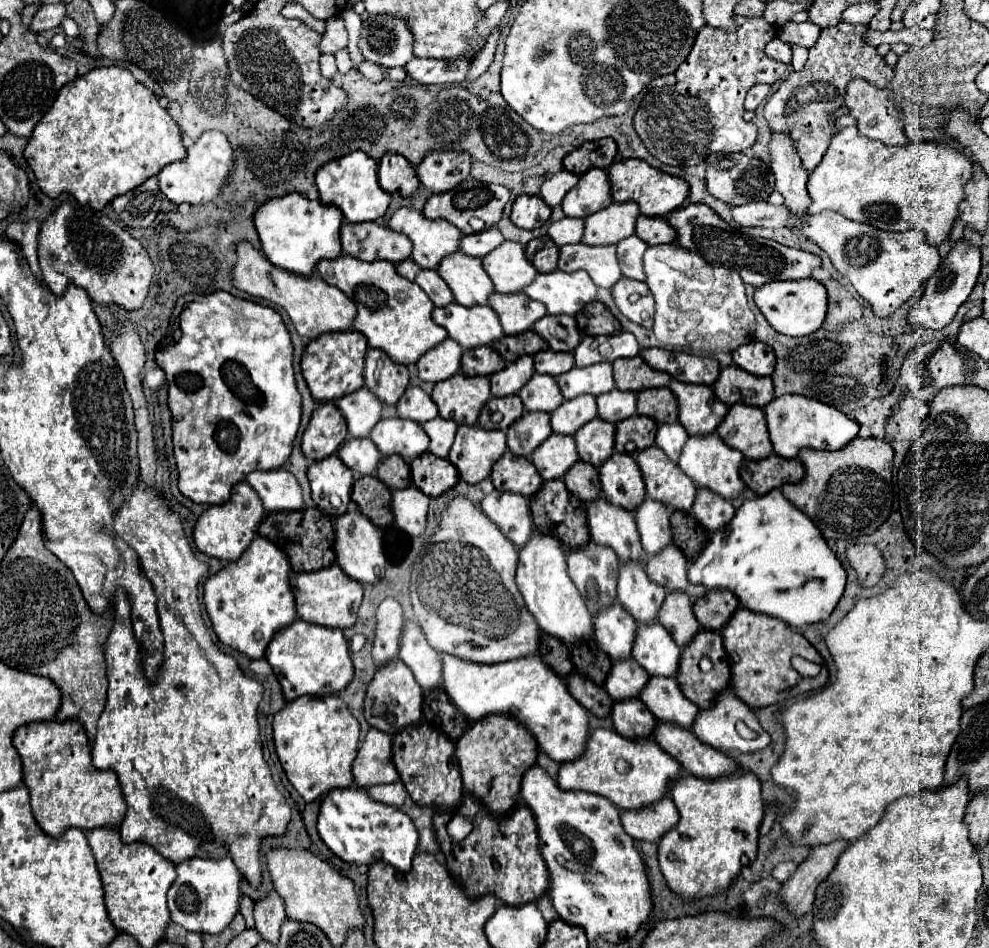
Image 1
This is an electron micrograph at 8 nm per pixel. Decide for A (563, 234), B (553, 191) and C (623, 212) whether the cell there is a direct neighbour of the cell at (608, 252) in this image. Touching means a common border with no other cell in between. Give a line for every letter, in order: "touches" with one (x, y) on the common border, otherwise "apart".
A: touches (570, 244)
B: apart
C: touches (597, 245)

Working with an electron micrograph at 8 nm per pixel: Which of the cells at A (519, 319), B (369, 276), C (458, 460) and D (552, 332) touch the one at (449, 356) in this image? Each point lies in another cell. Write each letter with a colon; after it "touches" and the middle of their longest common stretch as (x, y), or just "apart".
A: apart
B: touches (430, 348)
C: apart
D: apart

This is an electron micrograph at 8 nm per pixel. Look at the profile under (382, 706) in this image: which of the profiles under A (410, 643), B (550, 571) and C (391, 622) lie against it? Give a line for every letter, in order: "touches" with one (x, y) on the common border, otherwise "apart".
A: touches (412, 674)
B: apart
C: touches (388, 661)

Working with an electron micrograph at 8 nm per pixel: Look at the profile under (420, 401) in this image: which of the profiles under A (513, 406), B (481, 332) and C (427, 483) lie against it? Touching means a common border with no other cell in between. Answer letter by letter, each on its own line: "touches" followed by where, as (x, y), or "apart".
A: apart
B: apart
C: apart

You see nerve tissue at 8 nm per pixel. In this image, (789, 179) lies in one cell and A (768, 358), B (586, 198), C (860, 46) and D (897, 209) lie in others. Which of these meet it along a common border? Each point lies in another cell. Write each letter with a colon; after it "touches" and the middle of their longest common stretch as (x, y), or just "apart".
A: apart
B: apart
C: touches (795, 147)
D: touches (807, 193)

